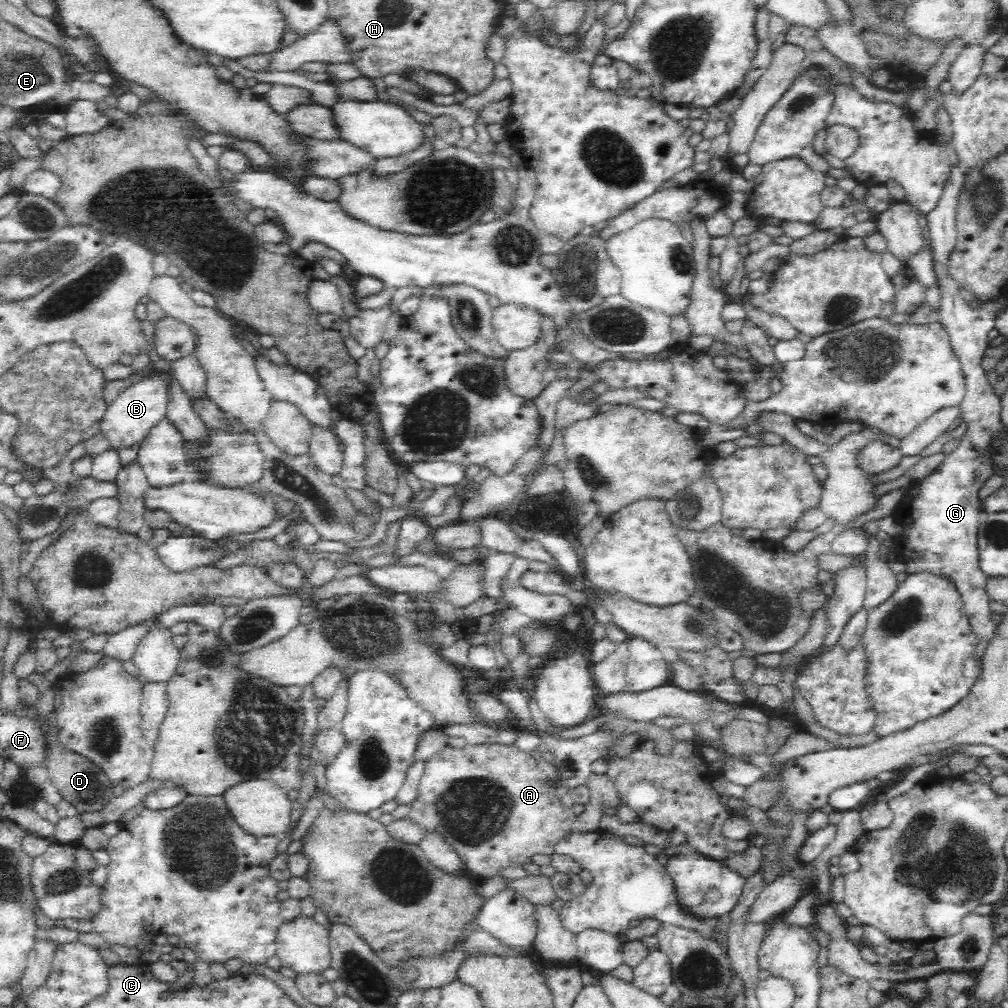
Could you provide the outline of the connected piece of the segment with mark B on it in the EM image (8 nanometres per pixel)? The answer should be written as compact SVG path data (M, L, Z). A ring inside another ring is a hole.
M148 374L140 381L122 390L120 394L110 402L105 413L102 415L102 422L98 424L98 432L107 440L110 449L119 450L121 448L135 447L146 433L159 420L165 416L167 411L167 386L165 378Z

